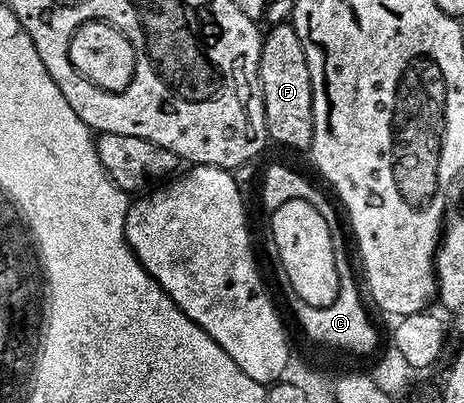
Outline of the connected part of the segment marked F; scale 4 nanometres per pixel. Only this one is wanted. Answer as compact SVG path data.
M289 22L272 25L268 31L264 33L259 54L265 131L272 143L274 140L285 148L308 149L313 142L313 95L303 42L299 42L299 34L295 34Z

